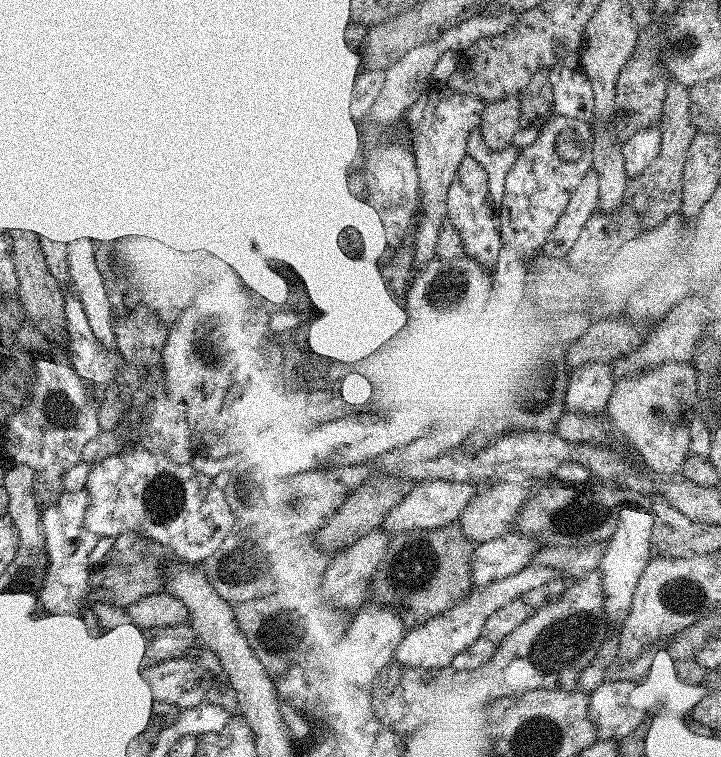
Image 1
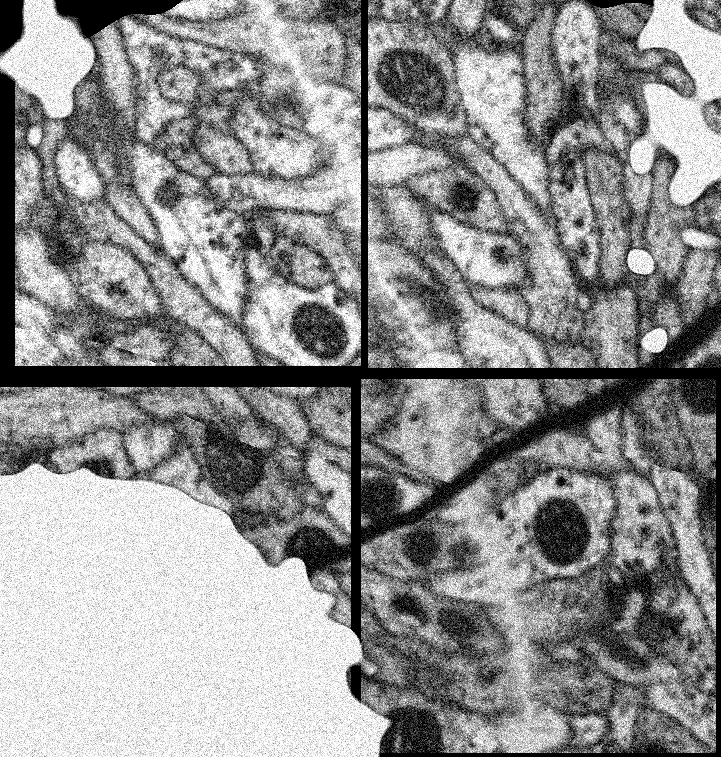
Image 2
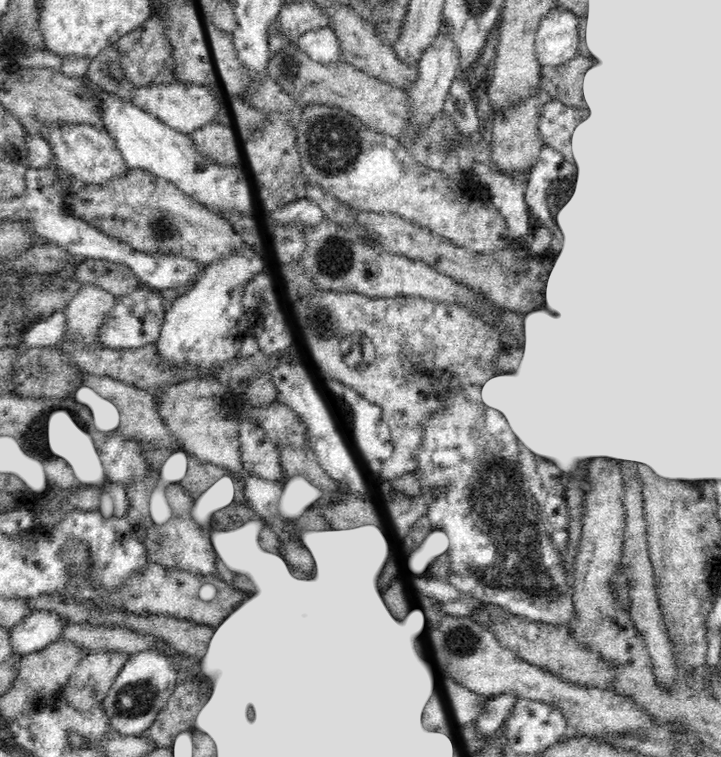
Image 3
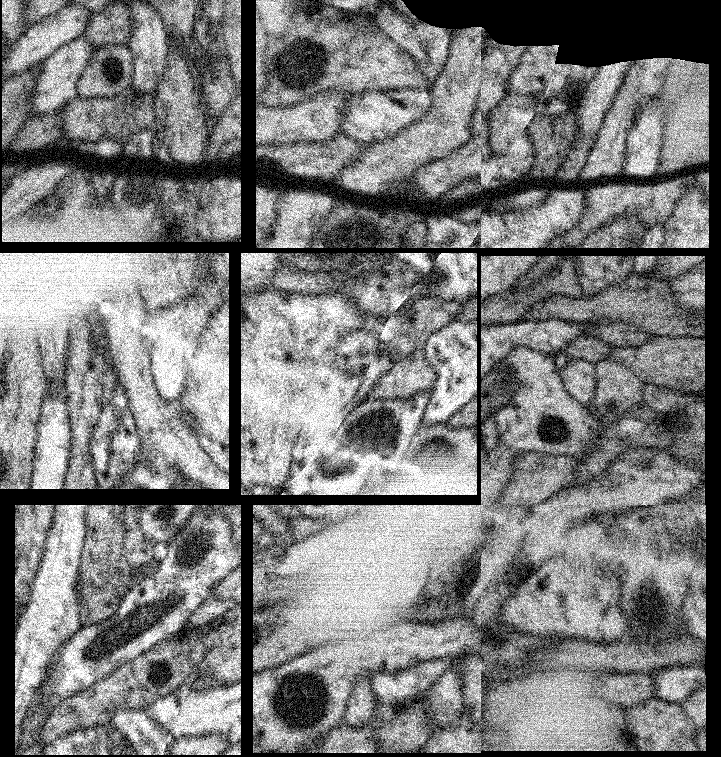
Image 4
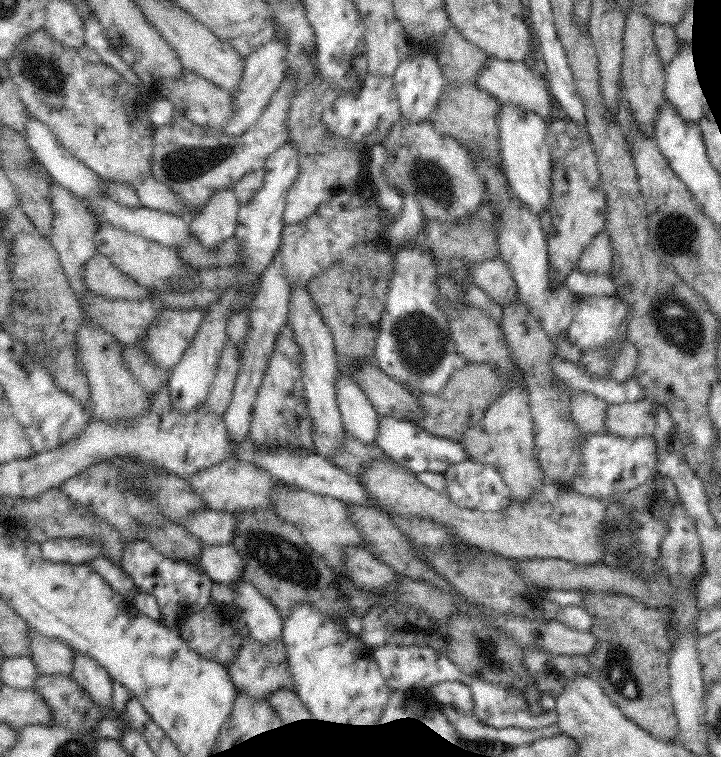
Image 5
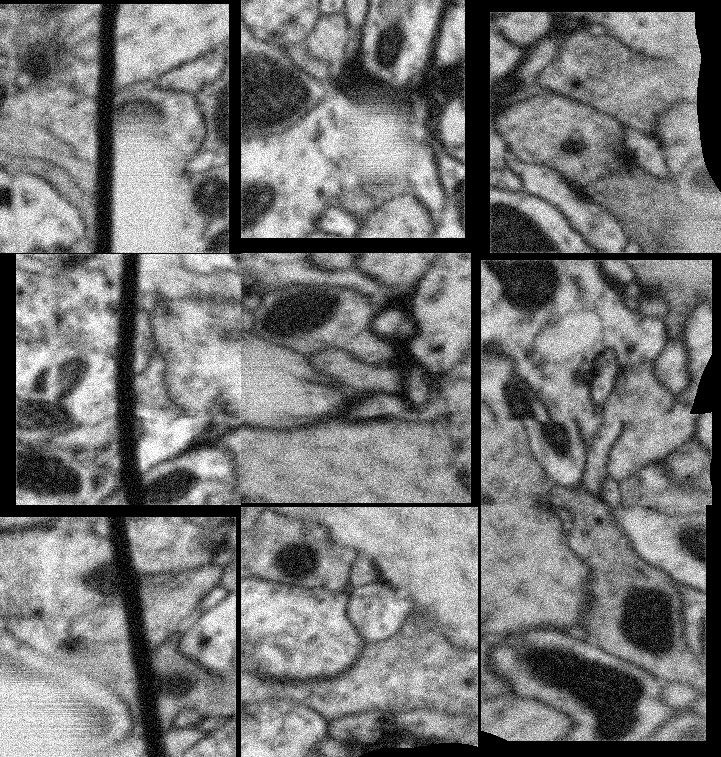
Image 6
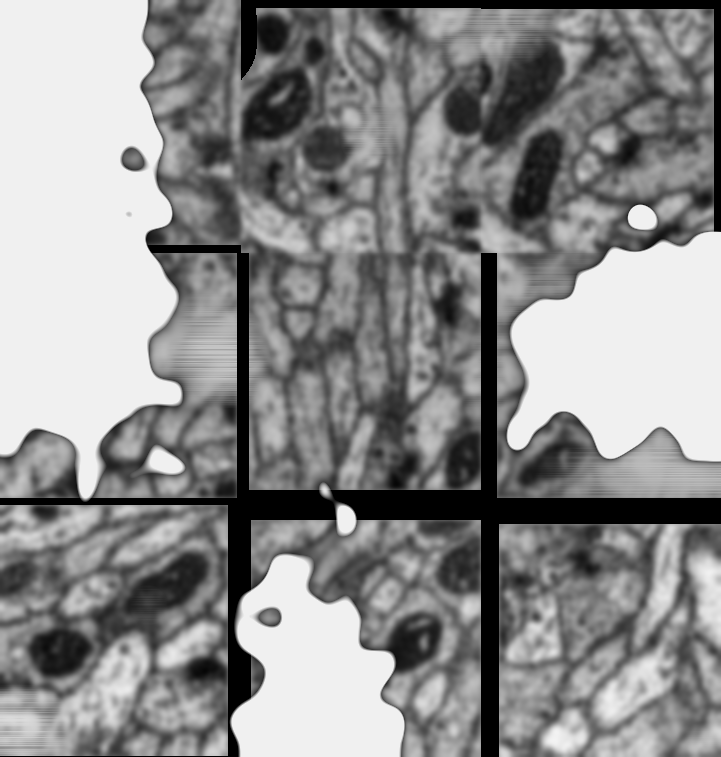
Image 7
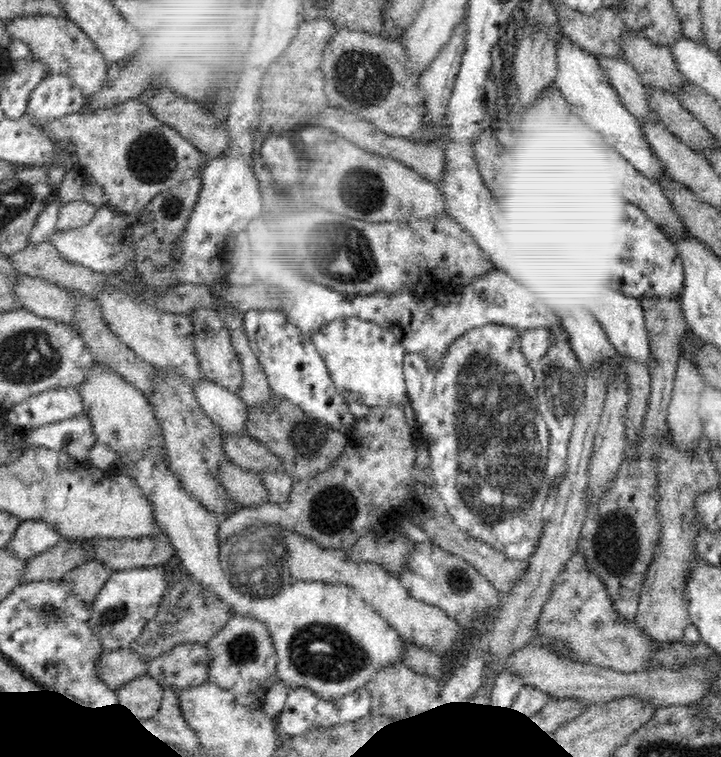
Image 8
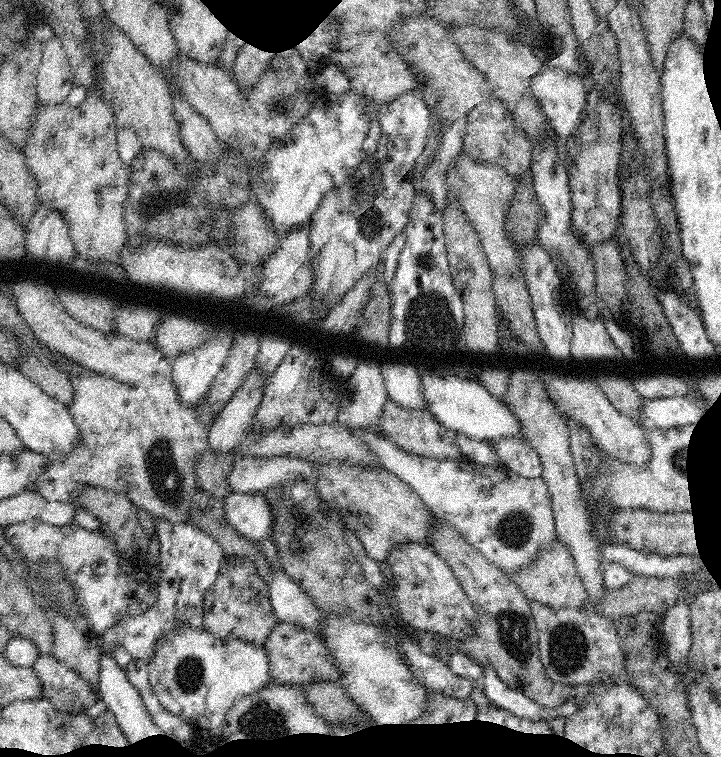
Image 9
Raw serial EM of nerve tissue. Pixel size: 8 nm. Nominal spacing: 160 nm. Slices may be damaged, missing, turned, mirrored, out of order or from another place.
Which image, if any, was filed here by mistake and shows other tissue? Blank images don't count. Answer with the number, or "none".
6

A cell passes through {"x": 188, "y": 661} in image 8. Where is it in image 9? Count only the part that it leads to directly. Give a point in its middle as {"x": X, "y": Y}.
{"x": 2, "y": 683}

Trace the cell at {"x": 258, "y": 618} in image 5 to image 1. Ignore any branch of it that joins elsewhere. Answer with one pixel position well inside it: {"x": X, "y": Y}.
{"x": 435, "y": 645}

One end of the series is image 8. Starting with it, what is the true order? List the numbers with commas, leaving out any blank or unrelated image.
8, 3, 4, 2, 1, 7, 5, 9

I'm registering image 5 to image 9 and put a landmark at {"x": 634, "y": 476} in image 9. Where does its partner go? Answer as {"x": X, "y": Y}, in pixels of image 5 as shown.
{"x": 615, "y": 533}

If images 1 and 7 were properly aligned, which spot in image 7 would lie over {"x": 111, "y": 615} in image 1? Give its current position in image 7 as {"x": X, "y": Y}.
{"x": 622, "y": 121}

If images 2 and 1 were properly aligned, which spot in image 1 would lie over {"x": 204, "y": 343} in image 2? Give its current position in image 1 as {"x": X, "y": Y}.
{"x": 546, "y": 295}

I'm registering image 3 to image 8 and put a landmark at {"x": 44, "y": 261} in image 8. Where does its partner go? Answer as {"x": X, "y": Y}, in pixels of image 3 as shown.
{"x": 67, "y": 338}

